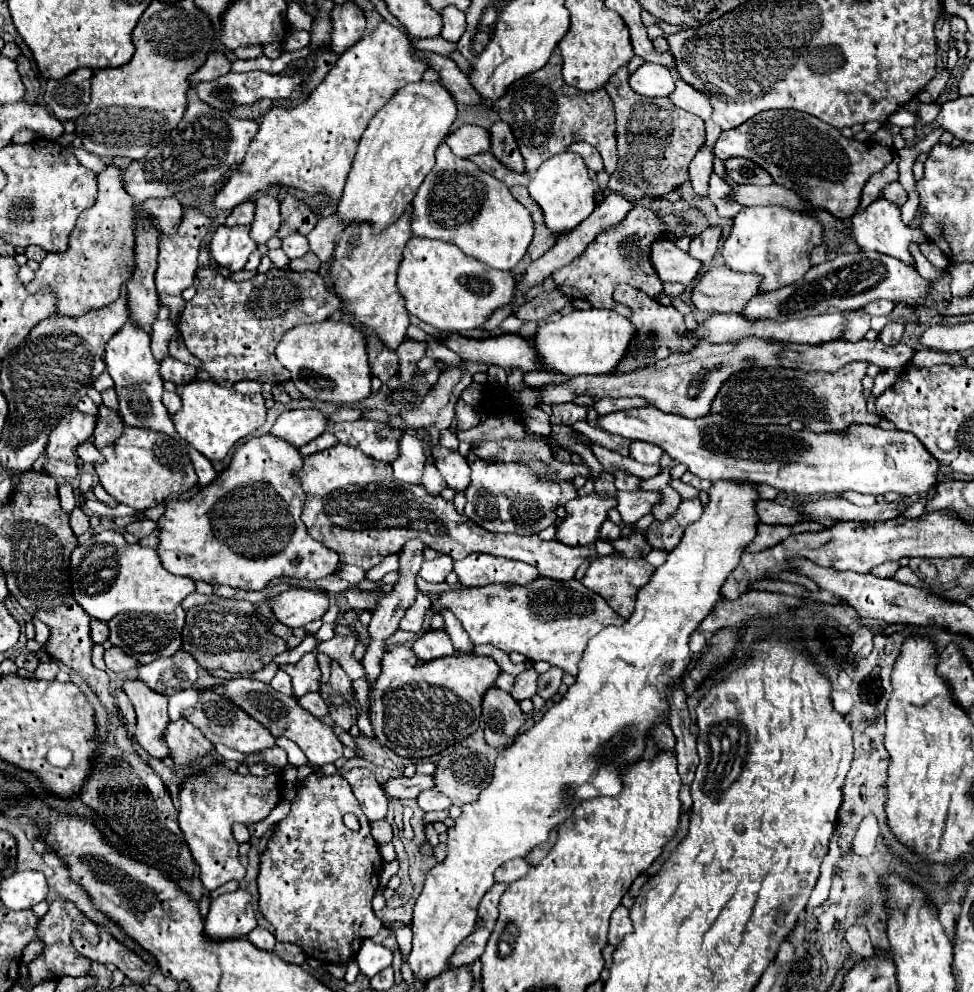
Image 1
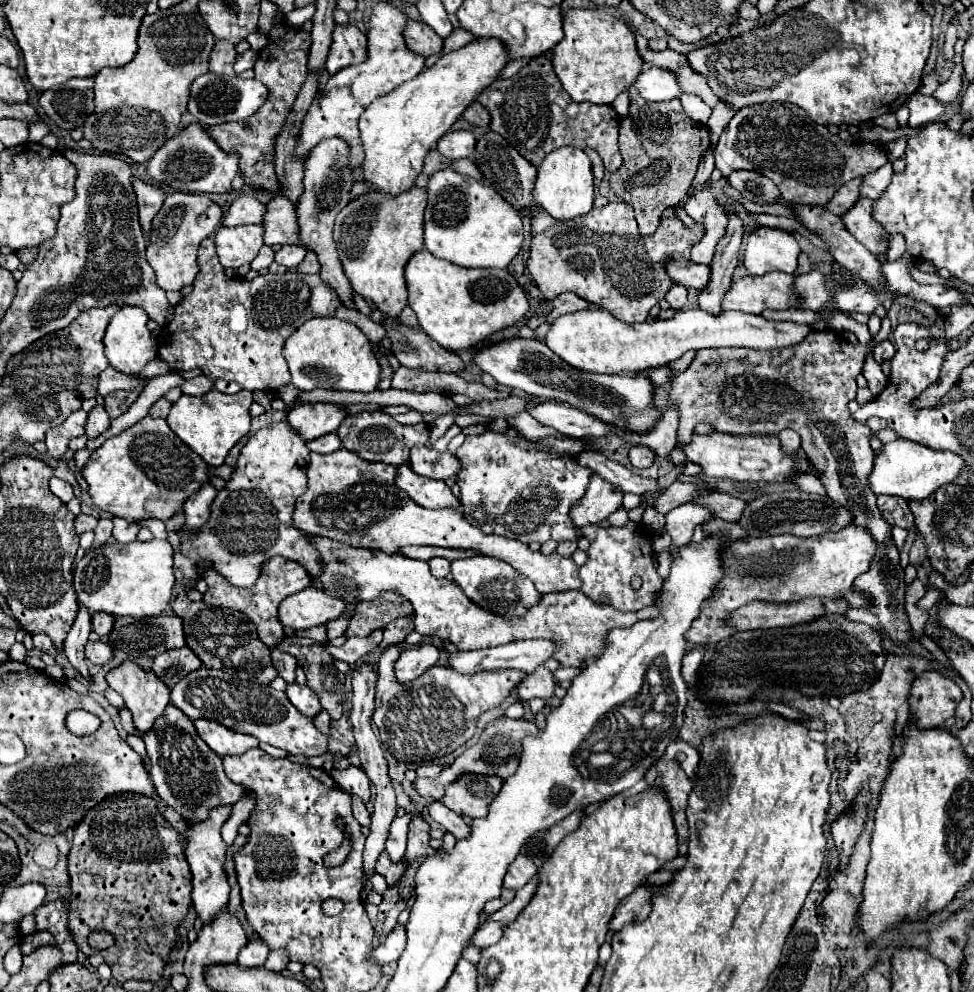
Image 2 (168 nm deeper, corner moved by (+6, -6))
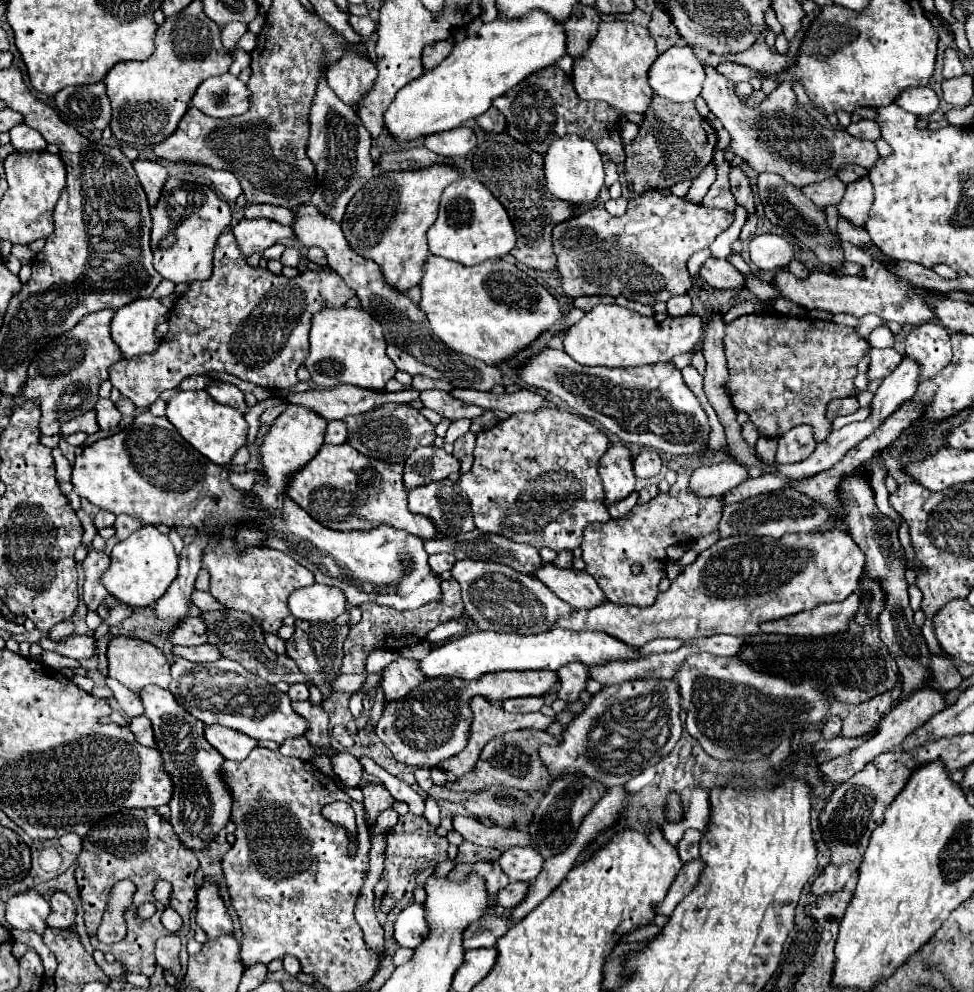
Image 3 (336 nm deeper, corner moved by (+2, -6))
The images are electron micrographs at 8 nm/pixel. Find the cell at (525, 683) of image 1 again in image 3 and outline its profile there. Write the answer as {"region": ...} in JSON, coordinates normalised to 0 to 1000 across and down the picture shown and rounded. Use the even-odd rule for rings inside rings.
{"region":[[[588,667],[578,671],[572,677],[572,704],[580,706],[580,708],[590,708],[594,698],[601,694],[601,685],[603,685],[603,671],[597,667]]]}

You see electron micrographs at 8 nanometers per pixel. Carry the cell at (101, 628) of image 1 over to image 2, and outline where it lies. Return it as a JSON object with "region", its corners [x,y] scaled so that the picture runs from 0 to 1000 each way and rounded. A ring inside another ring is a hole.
{"region":[[[93,617],[93,627],[95,627],[95,635],[102,639],[102,641],[110,641],[112,635],[116,633],[116,619],[95,619]]]}

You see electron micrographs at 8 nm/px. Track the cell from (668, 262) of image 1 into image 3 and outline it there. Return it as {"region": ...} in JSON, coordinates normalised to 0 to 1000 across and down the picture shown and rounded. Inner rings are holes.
{"region":[[[728,260],[720,268],[720,282],[730,290],[763,290],[763,278],[748,262]]]}

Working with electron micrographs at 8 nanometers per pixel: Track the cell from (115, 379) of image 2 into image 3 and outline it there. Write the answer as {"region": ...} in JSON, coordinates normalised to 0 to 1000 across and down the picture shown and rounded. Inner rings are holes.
{"region":[[[229,234],[223,240],[219,258],[219,276],[215,282],[198,284],[194,294],[182,300],[174,317],[174,335],[165,343],[165,349],[157,357],[145,361],[122,363],[112,371],[112,385],[126,399],[130,399],[141,411],[153,411],[165,395],[182,391],[184,385],[198,377],[233,375],[247,383],[260,385],[274,393],[291,393],[303,389],[305,371],[311,367],[317,355],[317,327],[321,317],[334,310],[350,310],[362,300],[362,292],[342,272],[313,272],[303,280],[280,278],[274,270],[254,268],[252,258],[243,252],[243,244],[237,234]]]}

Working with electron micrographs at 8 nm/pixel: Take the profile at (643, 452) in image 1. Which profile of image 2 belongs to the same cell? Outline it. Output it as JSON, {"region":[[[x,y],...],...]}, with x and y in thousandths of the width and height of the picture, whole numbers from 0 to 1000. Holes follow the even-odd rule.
{"region":[[[652,450],[646,454],[646,466],[652,472],[666,472],[670,468],[670,464],[672,464],[672,458],[664,450]]]}

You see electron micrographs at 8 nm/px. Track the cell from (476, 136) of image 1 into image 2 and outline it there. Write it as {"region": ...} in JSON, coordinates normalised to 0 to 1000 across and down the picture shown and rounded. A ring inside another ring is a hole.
{"region":[[[465,131],[459,133],[451,143],[449,143],[449,151],[463,161],[473,161],[473,159],[482,159],[488,151],[488,137],[482,131]]]}

